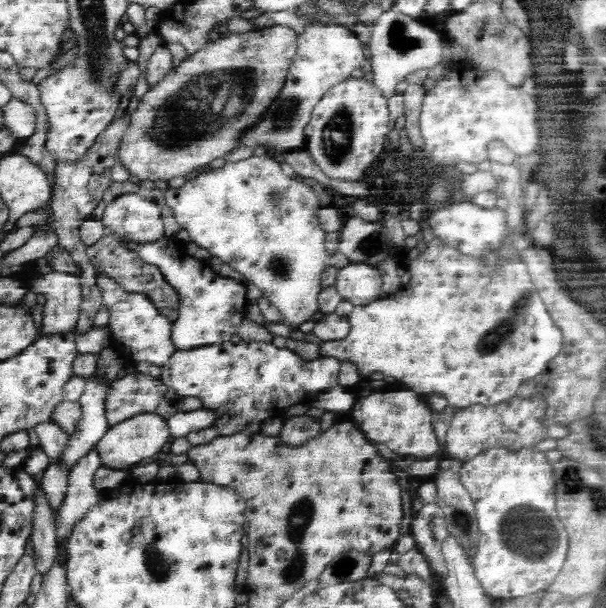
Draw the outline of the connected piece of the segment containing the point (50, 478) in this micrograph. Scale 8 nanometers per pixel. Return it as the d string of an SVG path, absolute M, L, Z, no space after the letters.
M59 459L50 461L50 465L45 469L43 478L39 481L40 488L45 494L47 507L51 508L53 521L56 522L60 514L61 506L64 506L67 497L68 476L70 470L67 465Z

